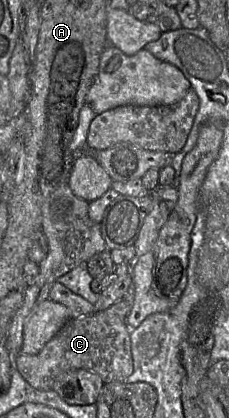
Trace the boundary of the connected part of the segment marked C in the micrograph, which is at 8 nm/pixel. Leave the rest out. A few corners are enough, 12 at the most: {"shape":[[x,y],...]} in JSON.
{"shape":[[131,306],[70,319],[16,368],[51,391],[73,369],[125,382]]}

